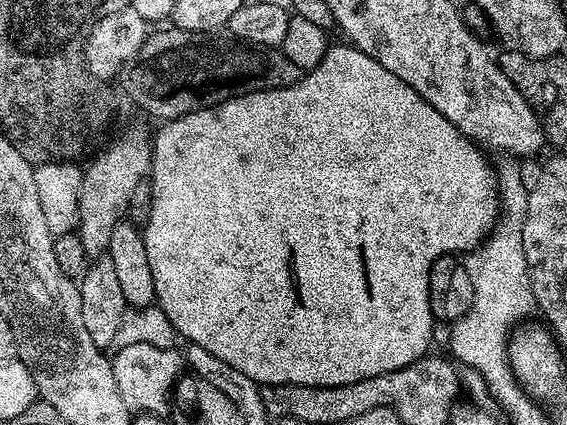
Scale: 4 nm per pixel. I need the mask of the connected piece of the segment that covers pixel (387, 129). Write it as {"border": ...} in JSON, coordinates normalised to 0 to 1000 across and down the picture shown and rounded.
{"border":[[[623,104],[608,106],[577,106],[575,129],[564,141],[564,151],[557,151],[557,160],[538,167],[526,191],[517,193],[513,202],[487,207],[485,212],[444,212],[437,221],[406,231],[384,249],[369,249],[316,278],[302,278],[291,292],[280,294],[282,320],[272,329],[272,360],[263,402],[268,412],[270,466],[266,471],[265,522],[254,534],[254,576],[261,593],[265,671],[272,678],[275,720],[287,729],[314,791],[323,798],[328,793],[330,807],[362,819],[365,828],[374,828],[374,838],[395,847],[395,856],[409,856],[409,866],[416,866],[416,875],[430,875],[430,885],[453,899],[457,911],[485,908],[487,904],[582,911],[628,904],[628,894],[649,894],[672,880],[698,875],[714,861],[723,861],[728,852],[739,852],[743,842],[750,842],[760,831],[758,802],[765,795],[765,767],[769,769],[765,736],[758,732],[762,621],[772,607],[813,600],[813,588],[822,588],[827,579],[848,581],[861,546],[871,541],[882,513],[882,419],[878,428],[869,395],[857,384],[855,367],[848,362],[852,355],[831,327],[806,306],[783,271],[769,264],[769,254],[762,254],[762,245],[755,245],[755,235],[748,235],[748,226],[741,226],[741,216],[734,216],[734,207],[713,198],[713,188],[705,188],[705,179],[698,179],[698,169],[684,169],[684,160],[677,160],[677,151],[670,151],[656,132],[635,122]]]}

